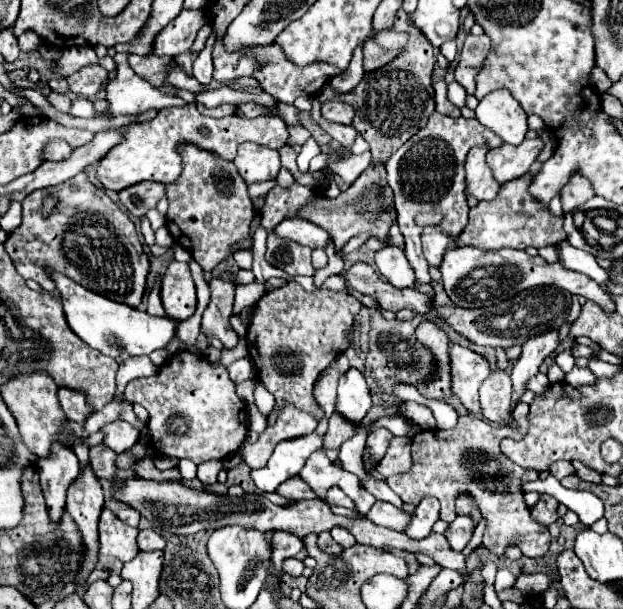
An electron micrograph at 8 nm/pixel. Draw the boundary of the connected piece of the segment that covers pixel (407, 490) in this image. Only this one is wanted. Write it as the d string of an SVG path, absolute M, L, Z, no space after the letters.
M518 402L514 408L514 424L502 426L486 422L474 416L460 416L458 424L452 430L424 430L412 440L412 468L404 474L386 478L386 484L396 492L404 502L418 504L424 496L434 496L442 506L442 520L452 522L454 498L458 494L474 496L482 516L488 520L482 546L494 552L496 556L504 554L508 544L520 546L524 556L540 558L550 548L550 532L546 526L530 518L528 506L522 500L520 486L530 480L538 480L538 472L524 470L522 466L510 462L500 452L502 438L520 438L526 432L526 414L530 406Z

